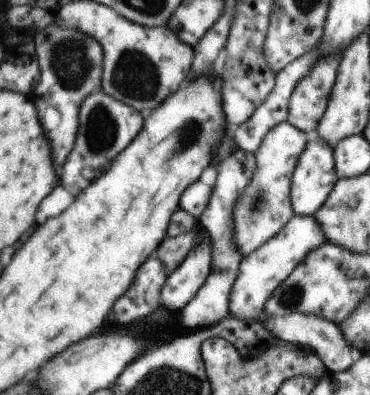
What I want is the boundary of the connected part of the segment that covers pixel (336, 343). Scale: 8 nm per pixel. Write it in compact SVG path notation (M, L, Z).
M292 313L282 317L267 317L264 321L264 325L268 329L272 329L272 336L275 336L278 341L290 343L292 345L301 346L307 344L310 349L314 349L320 359L324 361L324 365L332 371L332 373L338 373L338 371L344 371L348 369L354 359L352 359L352 349L350 345L346 343L342 331L338 329L336 323L324 319L324 317L316 317L316 315L304 315L304 313Z

